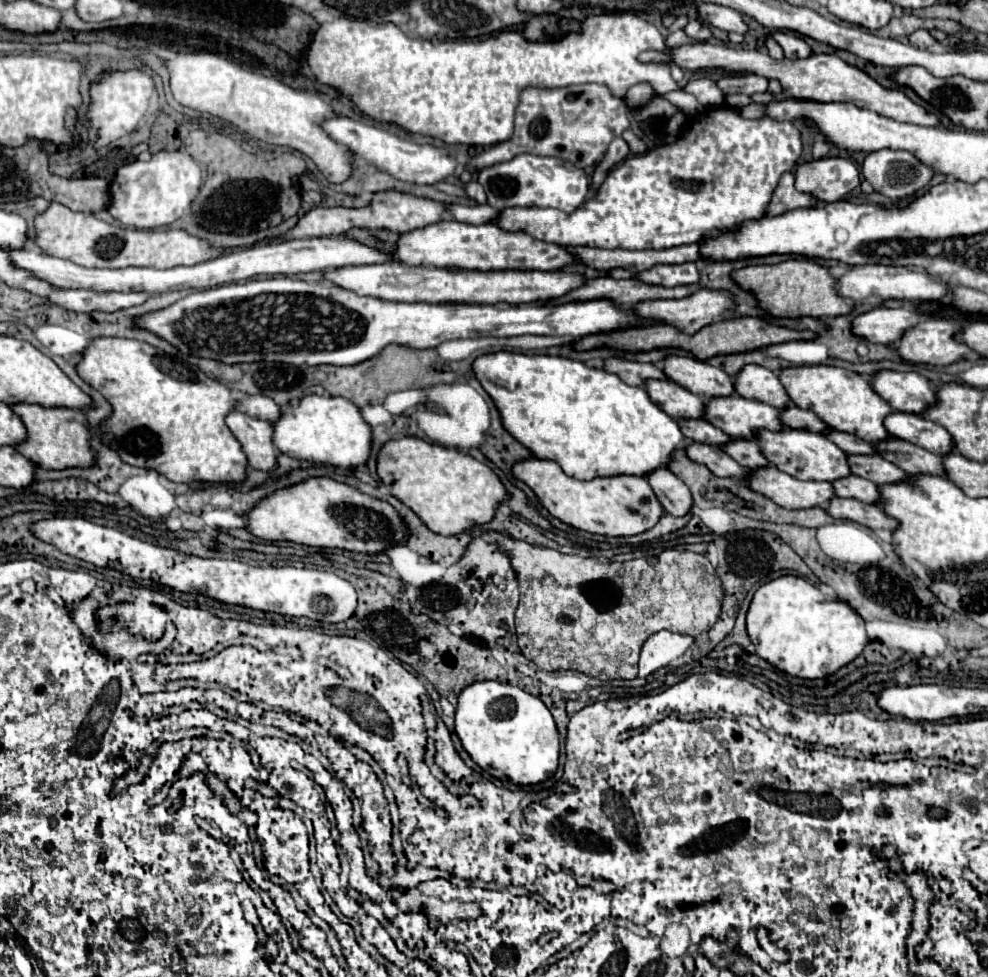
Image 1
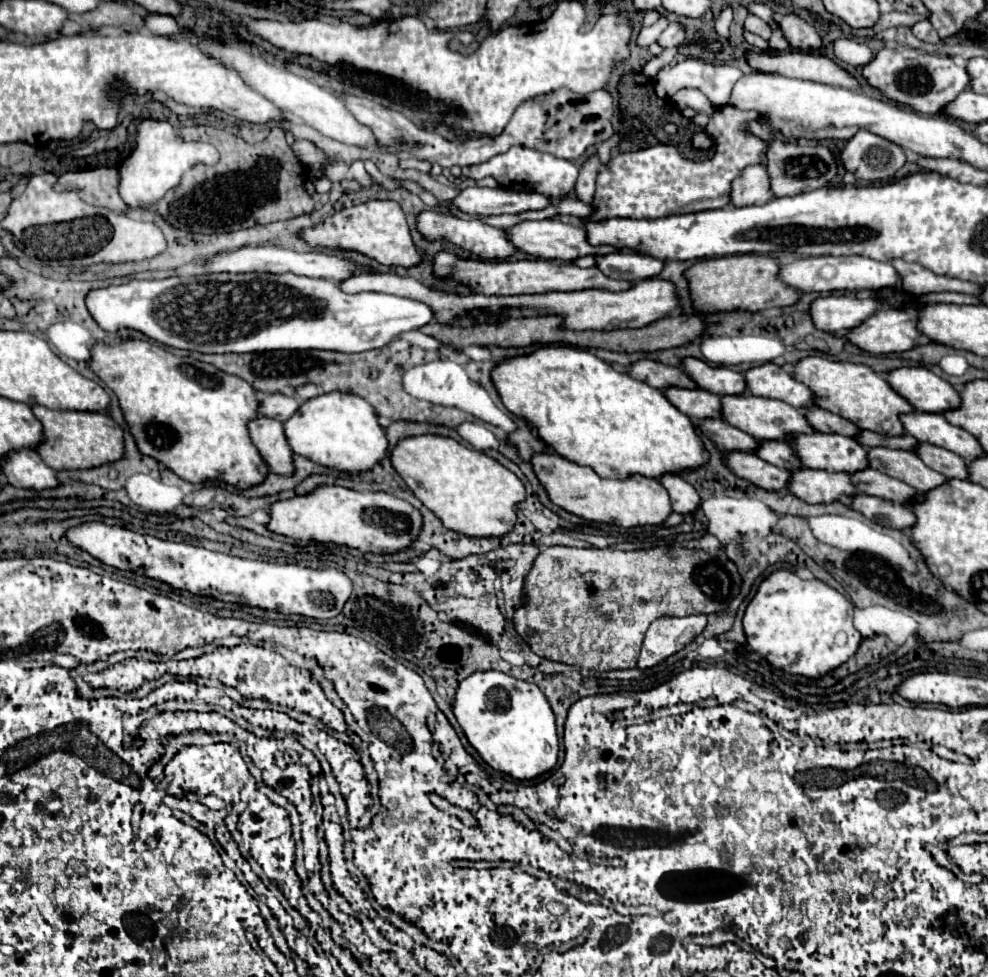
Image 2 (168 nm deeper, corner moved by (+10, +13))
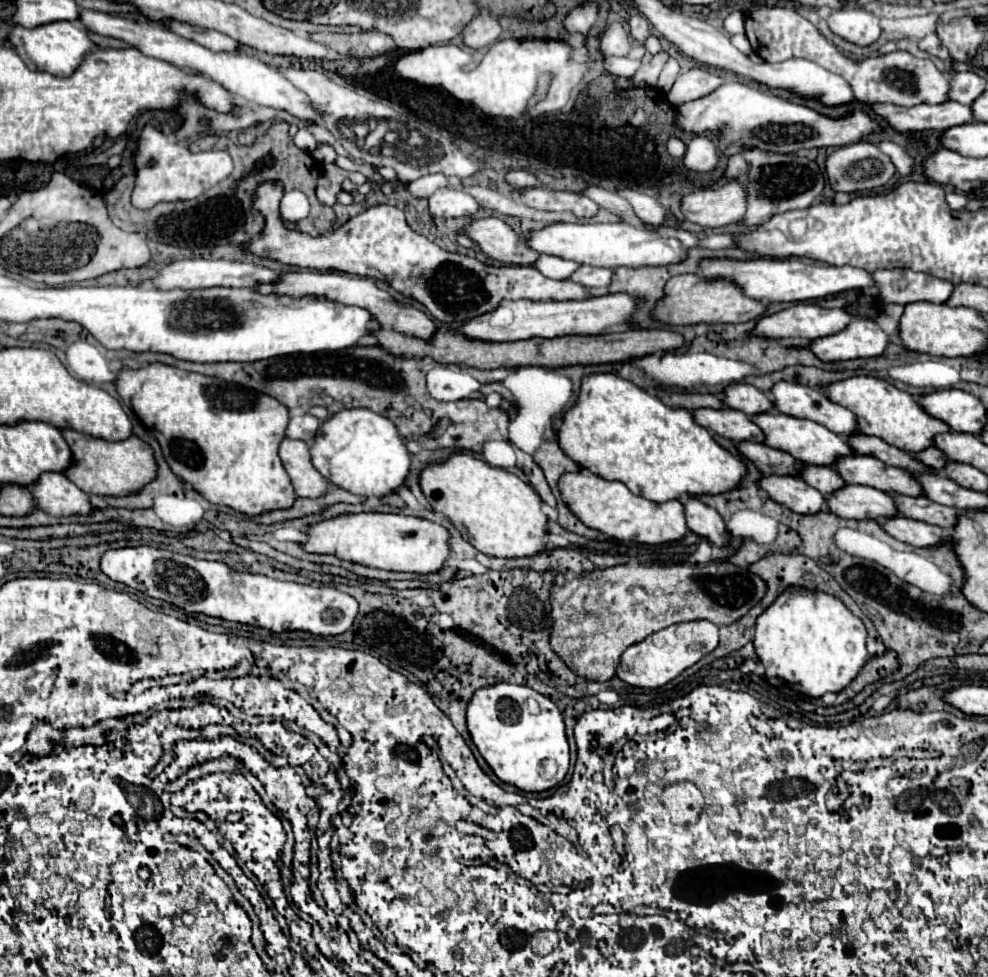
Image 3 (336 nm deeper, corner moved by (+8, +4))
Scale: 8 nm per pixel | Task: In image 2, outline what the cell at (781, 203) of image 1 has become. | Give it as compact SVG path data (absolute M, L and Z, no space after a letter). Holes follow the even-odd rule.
M752 165L732 183L732 203L736 207L746 205L764 205L772 199L770 177L764 165Z

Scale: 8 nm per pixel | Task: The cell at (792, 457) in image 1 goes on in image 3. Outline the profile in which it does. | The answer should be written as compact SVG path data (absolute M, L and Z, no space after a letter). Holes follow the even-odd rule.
M850 456L840 458L834 470L848 482L848 484L862 484L882 492L896 492L904 496L924 496L922 484L914 478L914 474L900 470L896 466L888 466L878 458L870 456Z

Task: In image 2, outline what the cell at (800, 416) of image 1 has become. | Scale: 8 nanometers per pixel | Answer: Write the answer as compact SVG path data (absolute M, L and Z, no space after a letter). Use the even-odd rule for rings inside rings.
M816 405L804 409L804 415L808 417L808 425L812 425L812 429L816 429L820 433L838 433L838 435L846 435L846 437L854 437L860 433L860 429L854 423L850 423L850 421L842 419L840 415L834 415L826 409L820 409Z

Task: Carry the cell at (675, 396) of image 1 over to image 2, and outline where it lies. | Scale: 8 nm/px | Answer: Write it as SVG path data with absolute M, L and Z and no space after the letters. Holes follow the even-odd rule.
M670 385L668 389L664 389L664 397L668 397L668 401L676 405L676 409L680 409L690 419L720 417L720 397L710 391L704 391L698 387L680 389L680 387Z

